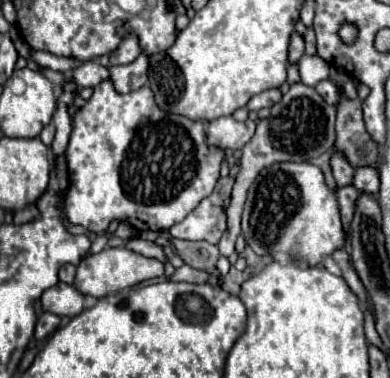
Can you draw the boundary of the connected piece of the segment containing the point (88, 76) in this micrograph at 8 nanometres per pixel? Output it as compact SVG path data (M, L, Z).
M89 60L73 70L73 80L77 82L79 88L93 88L95 84L103 82L109 78L109 68L103 68L101 64Z

